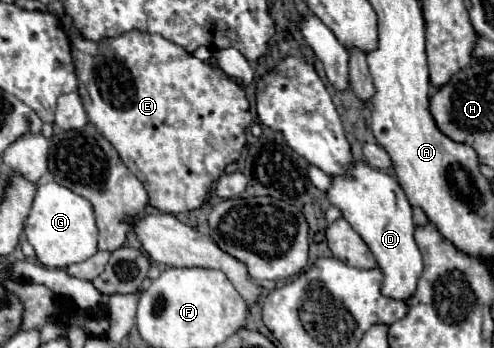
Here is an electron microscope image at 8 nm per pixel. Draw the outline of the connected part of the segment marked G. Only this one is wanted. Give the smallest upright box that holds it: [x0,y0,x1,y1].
[25,182,99,270]

